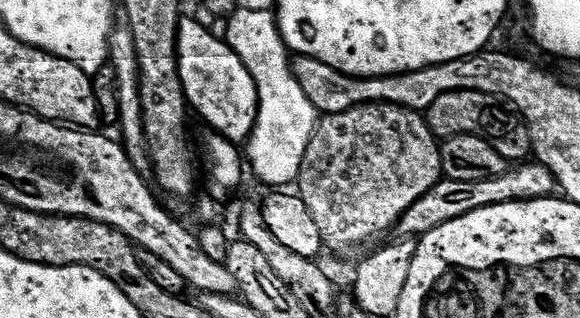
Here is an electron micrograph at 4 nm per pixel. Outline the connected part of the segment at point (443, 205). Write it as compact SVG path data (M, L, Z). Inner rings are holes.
M524 162L519 166L509 167L508 171L500 176L482 178L478 182L458 182L442 178L433 188L426 190L426 194L418 198L418 202L414 202L410 210L406 210L394 232L400 238L419 238L430 234L430 230L446 222L454 222L454 218L462 218L462 214L474 214L474 210L509 204L515 200L546 200L555 197L557 192L558 185L554 174L539 162Z

